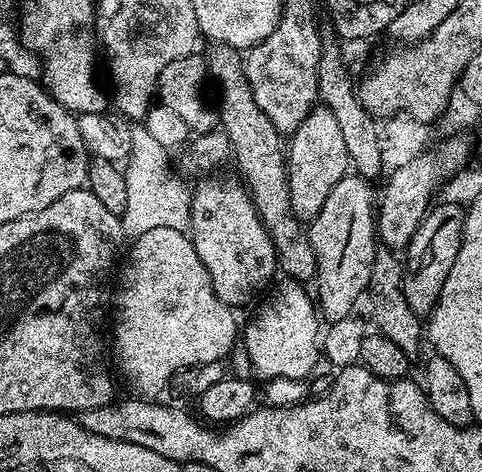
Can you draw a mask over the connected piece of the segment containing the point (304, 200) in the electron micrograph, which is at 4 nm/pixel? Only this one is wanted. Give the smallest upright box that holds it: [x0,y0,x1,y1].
[285,107,351,223]

